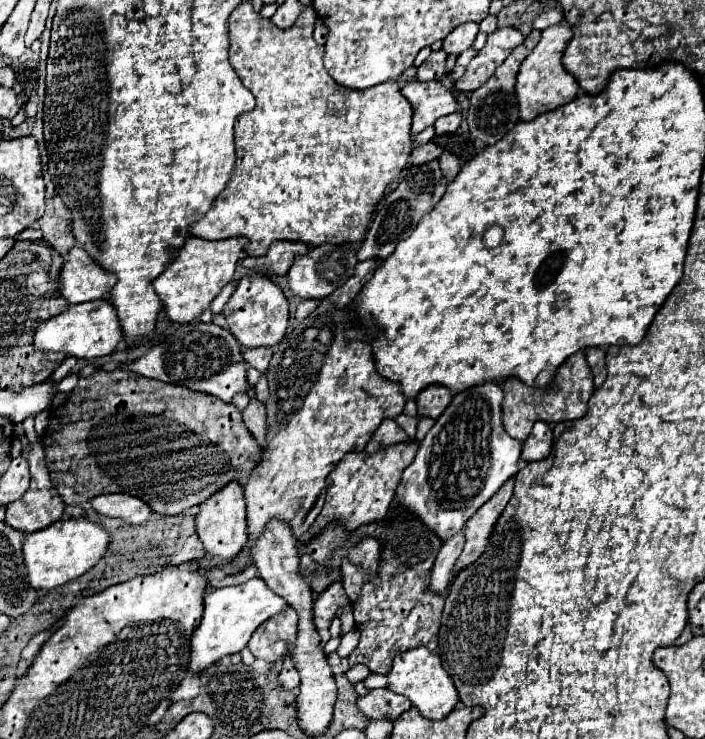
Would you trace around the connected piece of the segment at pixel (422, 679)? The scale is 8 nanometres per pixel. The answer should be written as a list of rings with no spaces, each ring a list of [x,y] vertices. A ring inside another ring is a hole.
[[[415,648],[397,654],[387,678],[389,678],[389,690],[407,696],[413,702],[413,706],[417,706],[419,712],[429,720],[443,720],[459,702],[457,690],[445,668],[441,666],[441,658],[431,650]]]

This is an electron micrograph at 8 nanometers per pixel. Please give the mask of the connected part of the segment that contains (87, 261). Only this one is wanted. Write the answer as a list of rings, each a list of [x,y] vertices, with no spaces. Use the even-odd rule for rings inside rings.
[[[83,248],[69,250],[69,260],[63,264],[59,292],[71,304],[101,300],[117,282],[117,276],[103,270]]]

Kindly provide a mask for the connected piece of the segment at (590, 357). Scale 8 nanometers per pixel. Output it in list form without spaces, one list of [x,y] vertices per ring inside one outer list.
[[[589,348],[585,352],[585,358],[587,358],[587,364],[591,368],[591,374],[593,374],[593,382],[595,382],[595,388],[599,388],[605,378],[607,378],[607,370],[605,370],[605,352],[601,348]]]

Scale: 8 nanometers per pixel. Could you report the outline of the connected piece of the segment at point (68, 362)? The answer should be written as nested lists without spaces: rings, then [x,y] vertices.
[[[67,356],[67,358],[61,362],[61,366],[55,370],[55,374],[53,374],[53,382],[61,382],[61,380],[75,368],[75,364],[77,364],[77,358]]]

